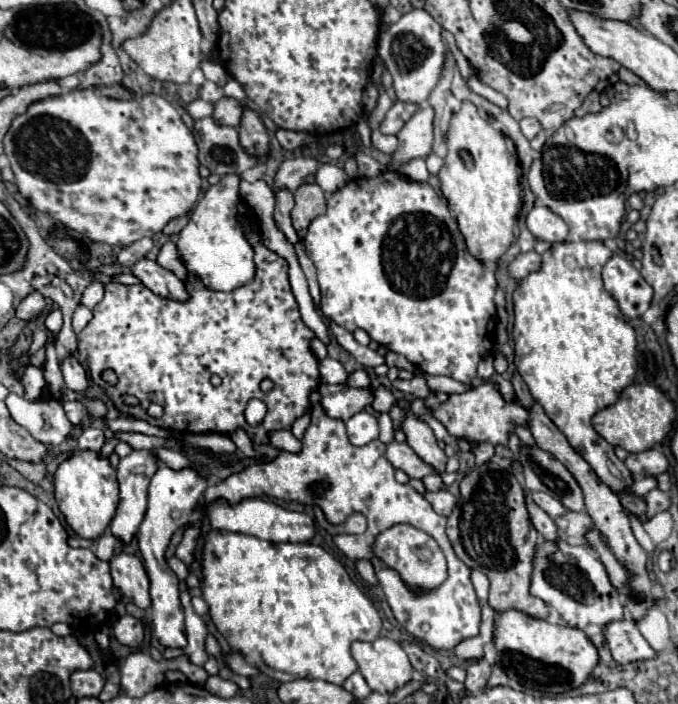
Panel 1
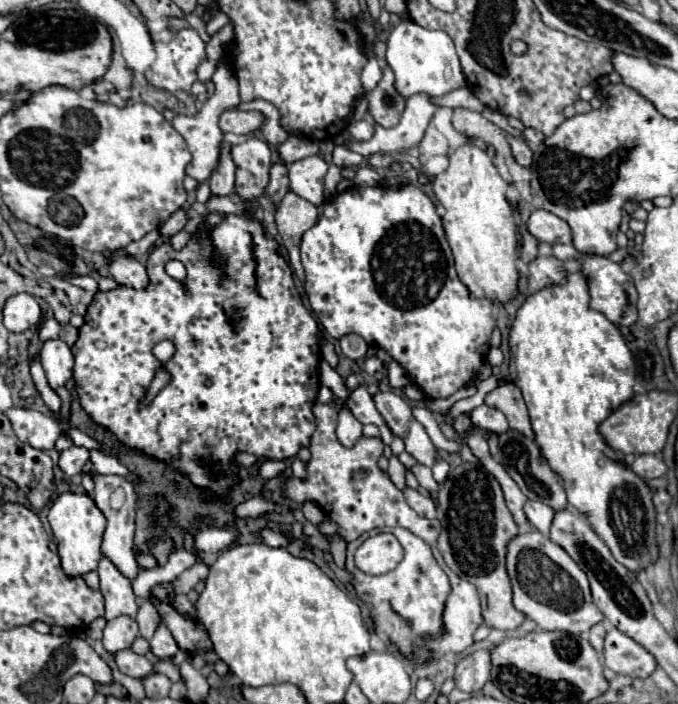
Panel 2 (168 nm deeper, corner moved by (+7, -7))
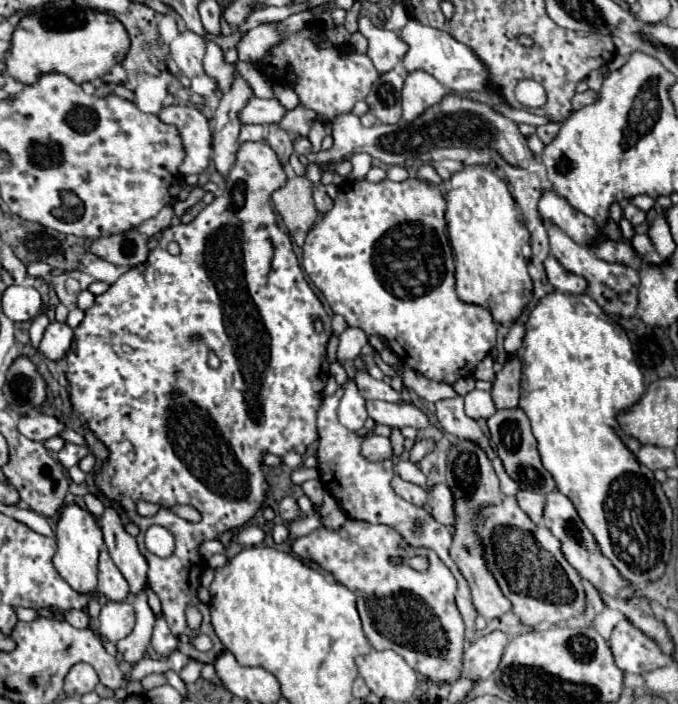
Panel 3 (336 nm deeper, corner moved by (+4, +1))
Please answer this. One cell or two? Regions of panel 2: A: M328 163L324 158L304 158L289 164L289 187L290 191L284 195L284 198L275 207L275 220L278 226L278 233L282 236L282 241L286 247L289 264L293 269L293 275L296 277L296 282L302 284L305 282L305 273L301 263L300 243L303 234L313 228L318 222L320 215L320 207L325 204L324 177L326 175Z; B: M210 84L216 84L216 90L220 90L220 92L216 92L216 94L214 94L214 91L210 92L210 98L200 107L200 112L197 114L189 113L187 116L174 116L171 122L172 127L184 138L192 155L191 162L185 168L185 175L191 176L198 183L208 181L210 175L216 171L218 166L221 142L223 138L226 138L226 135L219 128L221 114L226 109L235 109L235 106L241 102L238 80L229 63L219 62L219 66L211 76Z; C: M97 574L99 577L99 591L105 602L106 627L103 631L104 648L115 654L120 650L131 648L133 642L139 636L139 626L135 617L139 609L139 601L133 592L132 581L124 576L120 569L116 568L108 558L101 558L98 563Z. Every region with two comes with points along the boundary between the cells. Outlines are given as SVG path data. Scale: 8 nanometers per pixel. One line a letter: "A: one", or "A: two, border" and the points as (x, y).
A: two, border (290, 191), (307, 199), (319, 208)
B: one
C: two, border (134, 617), (131, 615), (118, 615), (107, 621)

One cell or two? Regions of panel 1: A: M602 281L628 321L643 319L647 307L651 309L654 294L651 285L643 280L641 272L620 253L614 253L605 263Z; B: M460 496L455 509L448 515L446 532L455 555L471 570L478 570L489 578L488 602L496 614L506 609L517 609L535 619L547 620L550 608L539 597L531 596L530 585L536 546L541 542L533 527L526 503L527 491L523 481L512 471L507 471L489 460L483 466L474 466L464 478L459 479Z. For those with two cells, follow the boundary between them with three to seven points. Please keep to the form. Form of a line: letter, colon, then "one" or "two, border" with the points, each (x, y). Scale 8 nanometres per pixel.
A: one
B: one

